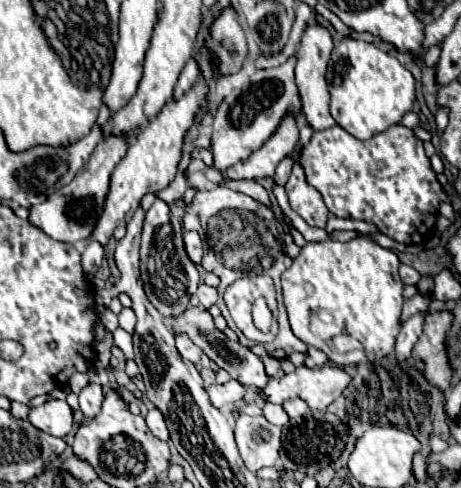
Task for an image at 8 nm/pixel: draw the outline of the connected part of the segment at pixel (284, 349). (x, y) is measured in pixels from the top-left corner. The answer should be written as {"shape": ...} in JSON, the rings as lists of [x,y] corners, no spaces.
{"shape":[[[278,293],[278,325],[280,325],[280,331],[278,331],[278,337],[266,345],[266,351],[270,357],[274,359],[286,359],[290,357],[290,353],[294,351],[306,351],[306,345],[292,333],[290,325],[288,325],[288,317],[286,317],[286,309],[282,305],[282,295]]]}

